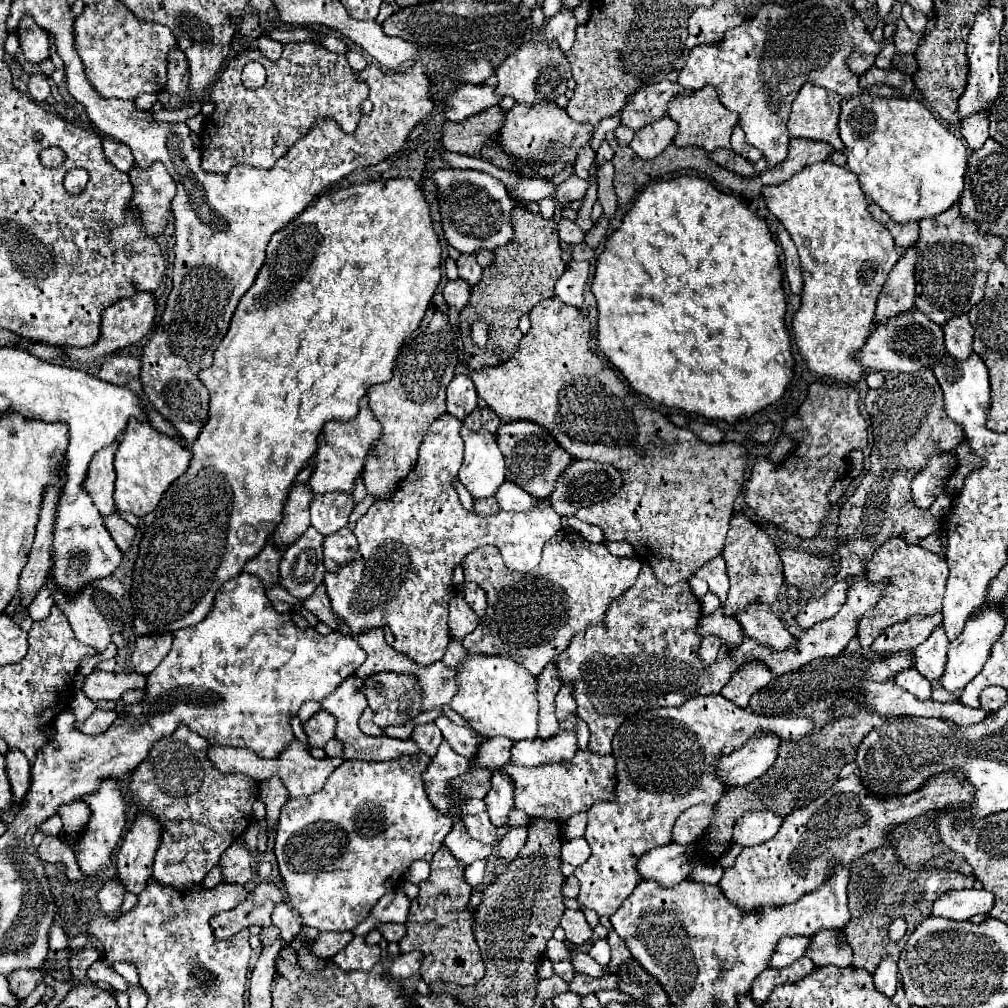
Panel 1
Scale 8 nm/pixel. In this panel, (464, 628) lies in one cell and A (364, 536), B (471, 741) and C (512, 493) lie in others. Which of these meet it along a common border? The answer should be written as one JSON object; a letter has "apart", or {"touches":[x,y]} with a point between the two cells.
{"A":{"touches":[448,615]},"B":"apart","C":"apart"}

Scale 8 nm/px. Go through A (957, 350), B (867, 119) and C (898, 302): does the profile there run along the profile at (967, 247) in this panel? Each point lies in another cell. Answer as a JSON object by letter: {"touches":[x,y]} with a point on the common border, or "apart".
{"A":{"touches":[953,317]},"B":{"touches":[940,213]},"C":{"touches":[914,275]}}

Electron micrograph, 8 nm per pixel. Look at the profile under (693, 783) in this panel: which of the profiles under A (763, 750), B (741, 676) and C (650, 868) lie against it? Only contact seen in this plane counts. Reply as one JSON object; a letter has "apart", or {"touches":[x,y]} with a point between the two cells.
{"A":{"touches":[738,749]},"B":{"touches":[732,701]},"C":{"touches":[645,854]}}

